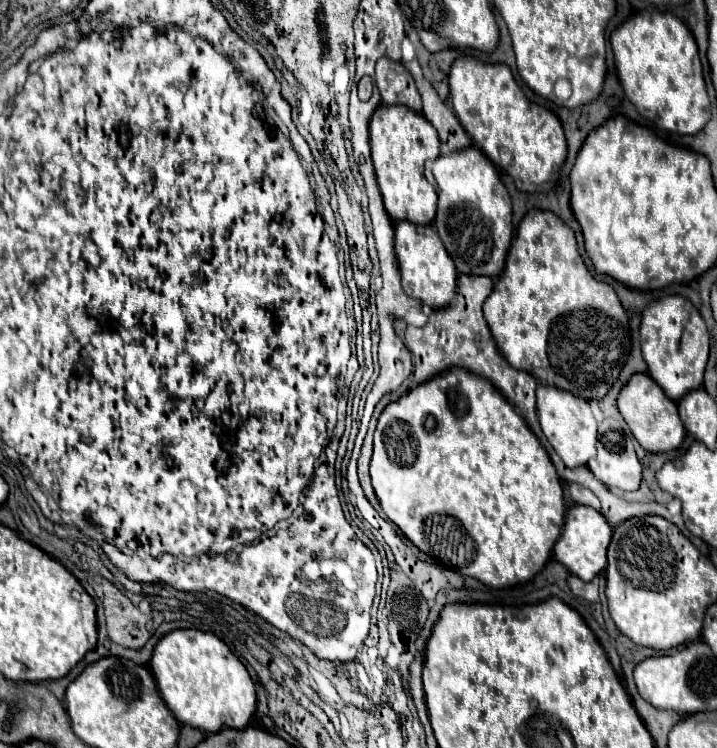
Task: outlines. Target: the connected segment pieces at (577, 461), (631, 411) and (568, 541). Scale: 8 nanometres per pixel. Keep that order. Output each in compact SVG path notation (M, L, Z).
M538 386L536 388L536 410L544 436L562 458L568 468L584 466L592 454L596 454L596 422L590 410L590 404L584 398L576 398L564 390L556 390L554 386Z
M634 374L630 378L630 382L622 388L622 392L618 396L618 410L624 416L634 438L646 452L660 454L660 452L676 450L686 436L686 430L678 416L676 402L672 402L660 390L660 386L656 386L656 382L652 382L652 378L648 374Z
M574 504L566 512L564 530L562 530L562 536L558 538L558 542L554 546L554 556L574 576L578 576L584 582L590 582L598 572L602 572L606 568L606 550L608 550L610 538L612 538L612 528L600 512L596 512L590 506Z

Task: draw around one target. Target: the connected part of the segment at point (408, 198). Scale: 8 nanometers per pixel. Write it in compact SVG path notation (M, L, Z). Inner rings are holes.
M378 106L370 120L372 160L388 216L396 222L408 220L430 224L436 214L436 190L424 178L424 162L440 156L440 140L432 124L406 106Z

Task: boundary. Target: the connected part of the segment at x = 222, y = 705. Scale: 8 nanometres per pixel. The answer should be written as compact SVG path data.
M190 628L190 630L174 630L174 632L166 634L154 648L150 668L158 682L158 690L164 698L166 706L172 710L172 714L176 716L176 720L180 724L188 724L192 728L200 728L206 732L220 732L224 728L244 730L256 712L256 686L254 686L246 666L212 632Z

